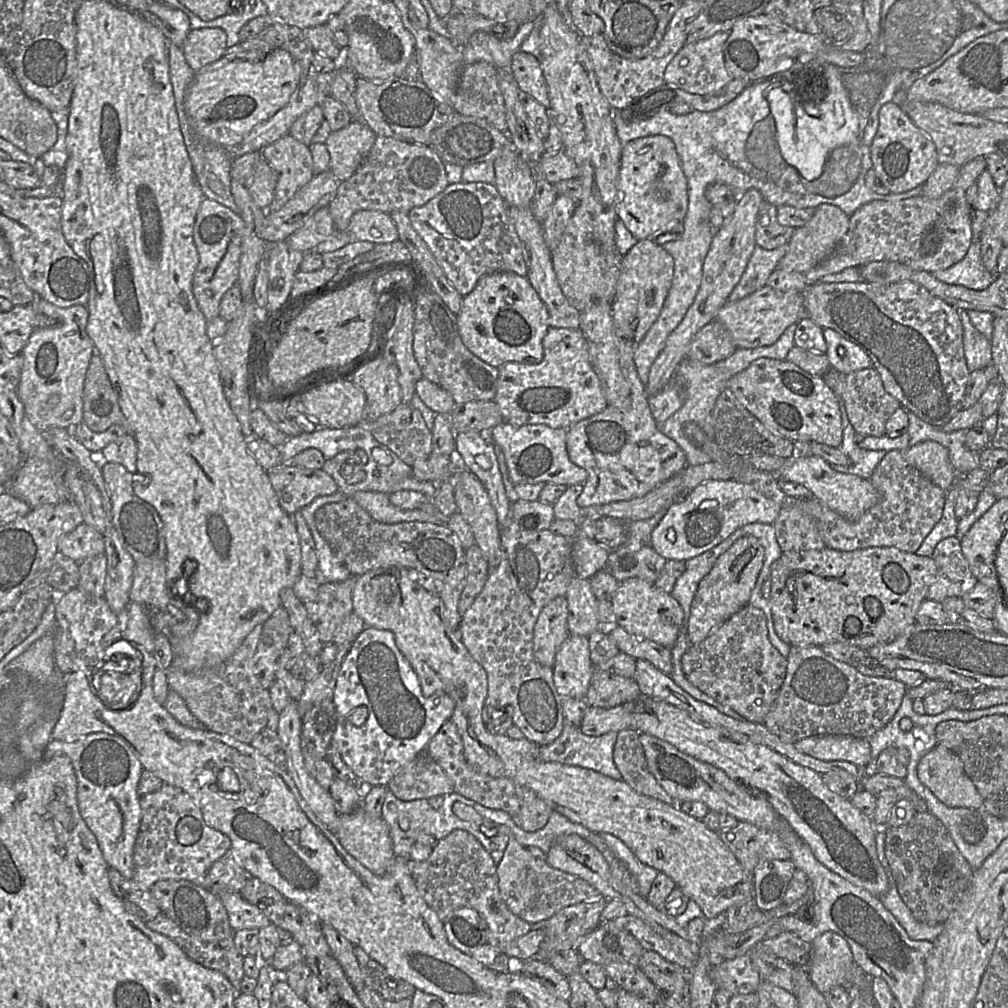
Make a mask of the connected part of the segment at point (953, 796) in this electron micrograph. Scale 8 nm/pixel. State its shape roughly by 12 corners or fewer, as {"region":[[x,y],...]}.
{"region":[[936,745],[917,776],[948,807],[983,809],[961,759]]}

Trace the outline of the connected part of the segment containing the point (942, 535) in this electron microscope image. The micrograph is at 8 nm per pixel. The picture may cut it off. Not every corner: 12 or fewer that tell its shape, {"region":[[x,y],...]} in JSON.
{"region":[[957,485],[947,491],[941,519],[916,555],[932,557],[941,540],[956,535]]}

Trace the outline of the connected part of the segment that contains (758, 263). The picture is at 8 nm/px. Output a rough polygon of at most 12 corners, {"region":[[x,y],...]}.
{"region":[[756,245],[744,273],[728,297],[745,298],[766,285],[787,253]]}

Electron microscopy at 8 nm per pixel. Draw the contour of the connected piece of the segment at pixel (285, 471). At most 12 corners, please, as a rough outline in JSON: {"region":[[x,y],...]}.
{"region":[[279,463],[267,472],[289,515],[338,491],[322,469]]}

